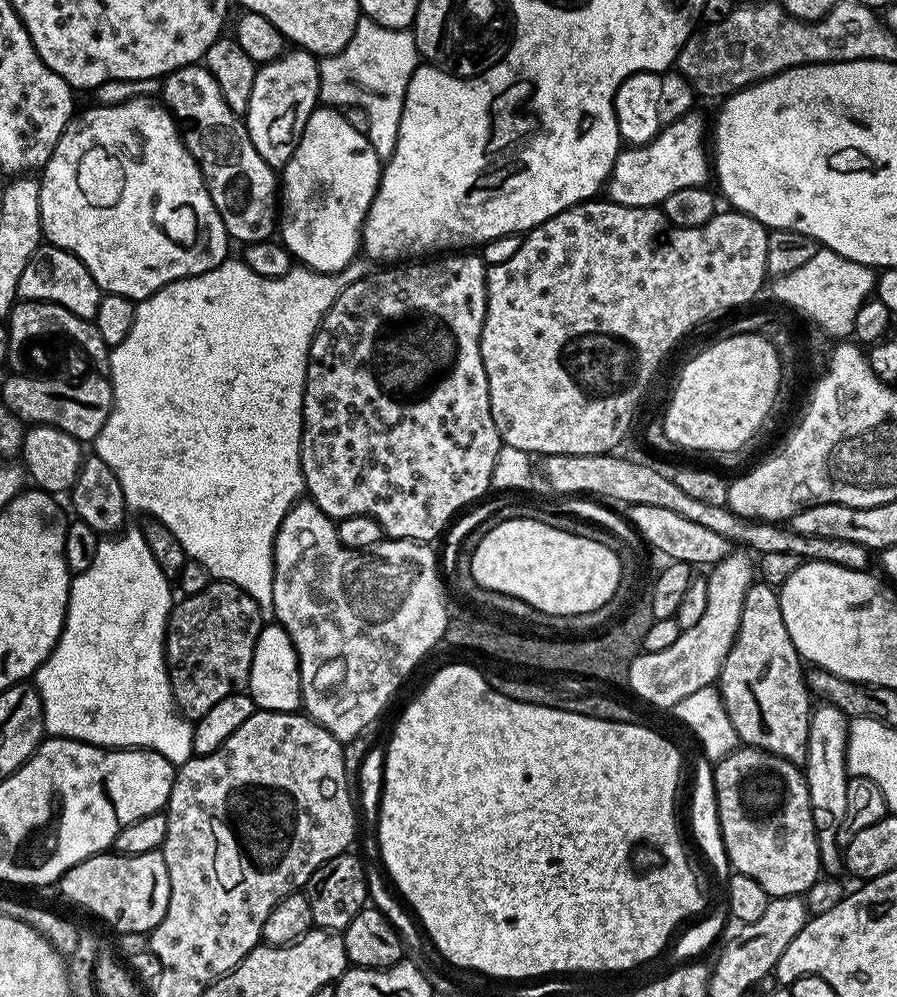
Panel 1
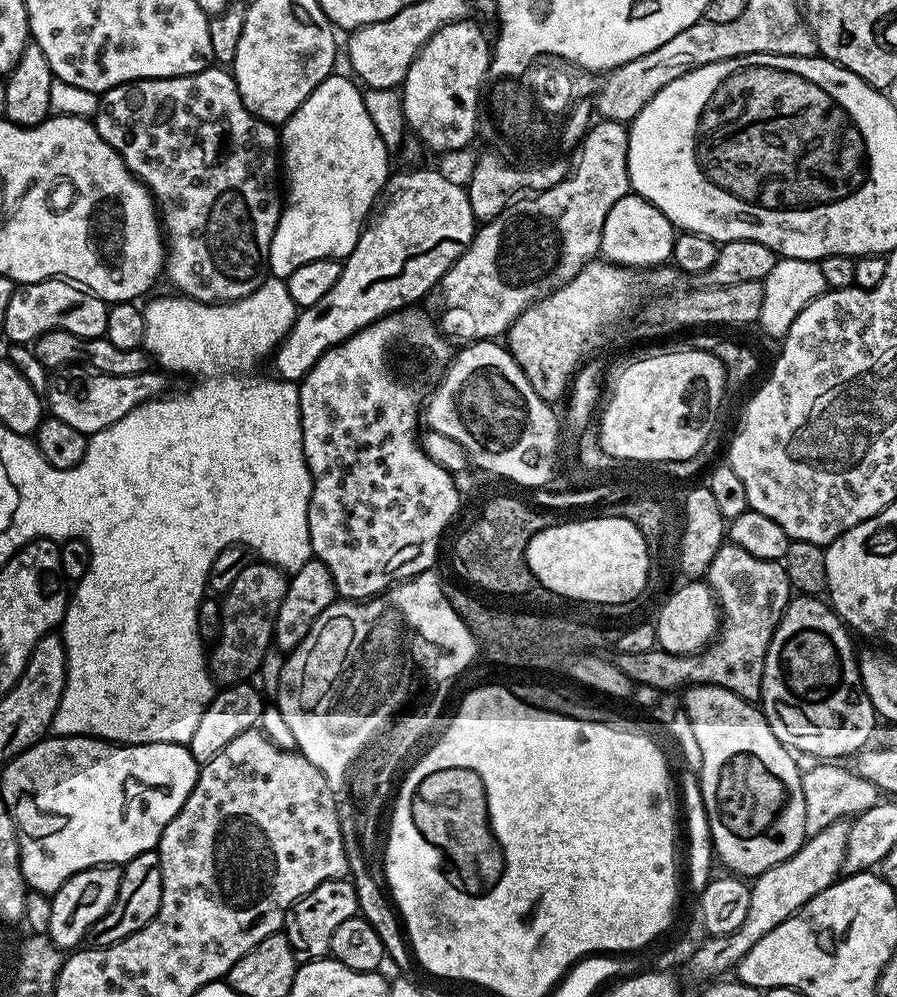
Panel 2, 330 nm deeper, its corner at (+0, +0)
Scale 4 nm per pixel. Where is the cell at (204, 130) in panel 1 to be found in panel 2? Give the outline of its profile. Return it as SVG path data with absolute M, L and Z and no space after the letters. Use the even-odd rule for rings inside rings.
M209 66L189 76L171 76L161 80L132 80L129 84L120 84L100 96L94 123L98 134L102 134L106 143L119 154L122 162L133 172L137 180L143 182L156 201L162 228L166 233L166 244L170 249L170 259L166 264L166 280L168 276L169 282L176 287L173 289L181 296L189 296L192 300L207 304L227 304L230 300L240 300L258 290L258 286L263 284L269 275L270 242L280 221L282 207L282 184L278 179L278 132L273 125L266 123L265 120L259 120L242 102L231 71L220 66Z

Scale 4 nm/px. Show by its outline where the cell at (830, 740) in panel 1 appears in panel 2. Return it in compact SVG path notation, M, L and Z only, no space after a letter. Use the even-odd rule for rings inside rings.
M800 594L789 603L766 650L758 704L785 748L816 756L812 758L820 762L832 762L844 758L840 756L851 757L861 751L871 741L868 739L876 728L878 717L860 681L858 652L852 649L853 637L844 621L820 600L815 595Z

